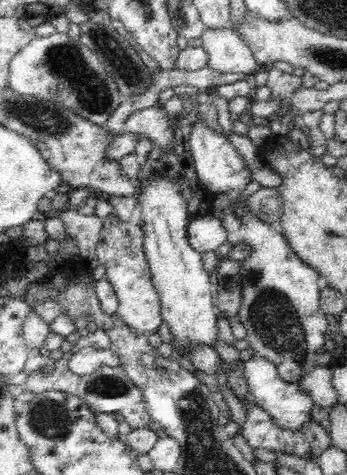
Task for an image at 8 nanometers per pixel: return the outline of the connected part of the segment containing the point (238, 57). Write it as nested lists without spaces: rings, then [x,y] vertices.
[[[206,28],[199,42],[207,52],[207,66],[223,74],[253,74],[260,65],[246,43],[229,29]]]

